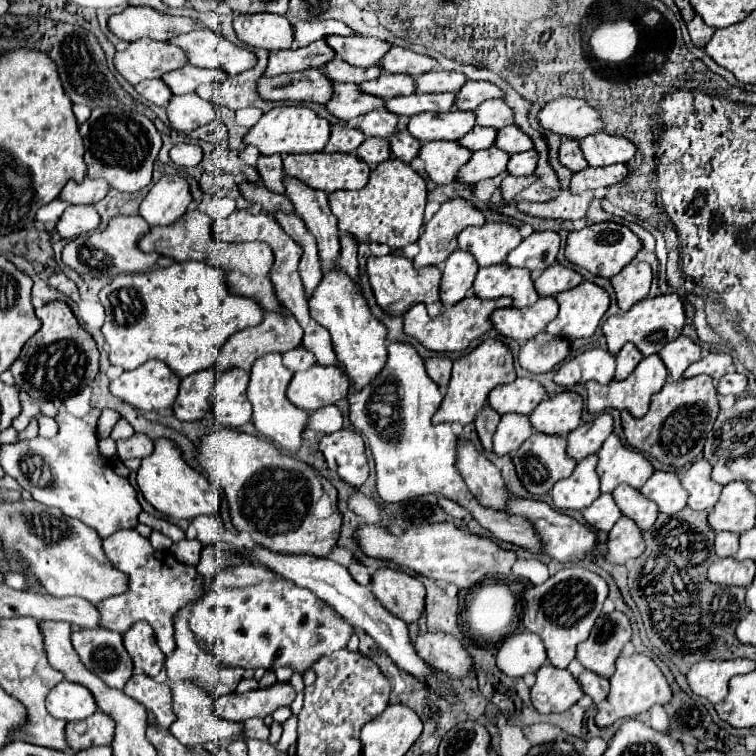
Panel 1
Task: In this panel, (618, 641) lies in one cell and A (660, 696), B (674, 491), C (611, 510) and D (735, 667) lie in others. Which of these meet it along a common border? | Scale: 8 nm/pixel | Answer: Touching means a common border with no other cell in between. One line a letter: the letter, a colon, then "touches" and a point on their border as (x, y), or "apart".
A: touches (615, 666)
B: apart
C: apart
D: apart

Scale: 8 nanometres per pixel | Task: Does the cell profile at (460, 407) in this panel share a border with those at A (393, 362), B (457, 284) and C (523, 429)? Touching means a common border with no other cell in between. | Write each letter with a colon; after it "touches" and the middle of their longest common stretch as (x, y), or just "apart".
A: touches (436, 411)
B: apart
C: apart

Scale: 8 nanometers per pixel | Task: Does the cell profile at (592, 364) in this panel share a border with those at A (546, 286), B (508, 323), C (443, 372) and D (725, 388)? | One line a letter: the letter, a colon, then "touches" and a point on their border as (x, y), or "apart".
A: apart
B: apart
C: apart
D: apart

